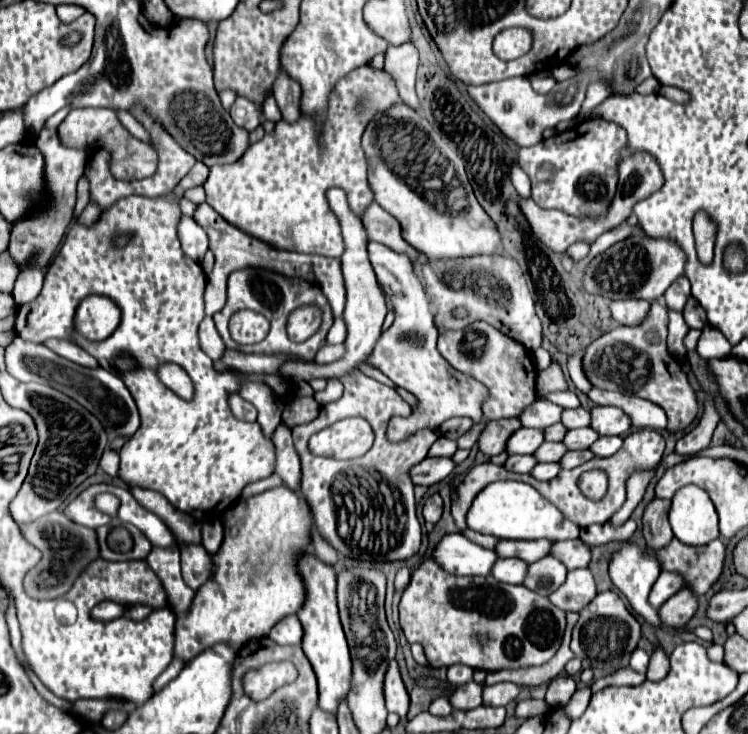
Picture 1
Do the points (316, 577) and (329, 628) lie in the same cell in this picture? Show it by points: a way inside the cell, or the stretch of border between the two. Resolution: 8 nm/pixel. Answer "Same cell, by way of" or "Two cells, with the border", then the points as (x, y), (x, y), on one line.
Same cell, by way of (324, 600), (330, 615)

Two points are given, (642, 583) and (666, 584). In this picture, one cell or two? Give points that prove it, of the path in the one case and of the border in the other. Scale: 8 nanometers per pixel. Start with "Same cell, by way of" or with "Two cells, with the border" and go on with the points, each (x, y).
Two cells, with the border (658, 609), (648, 602), (648, 596), (650, 596), (652, 586), (656, 583), (661, 572)

